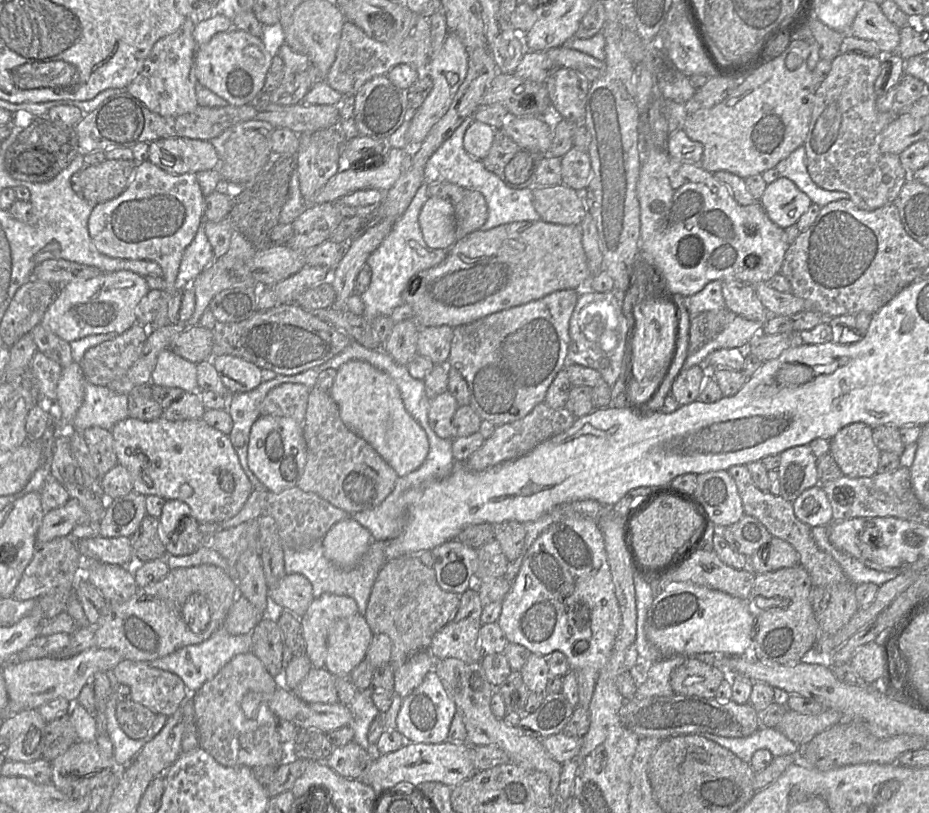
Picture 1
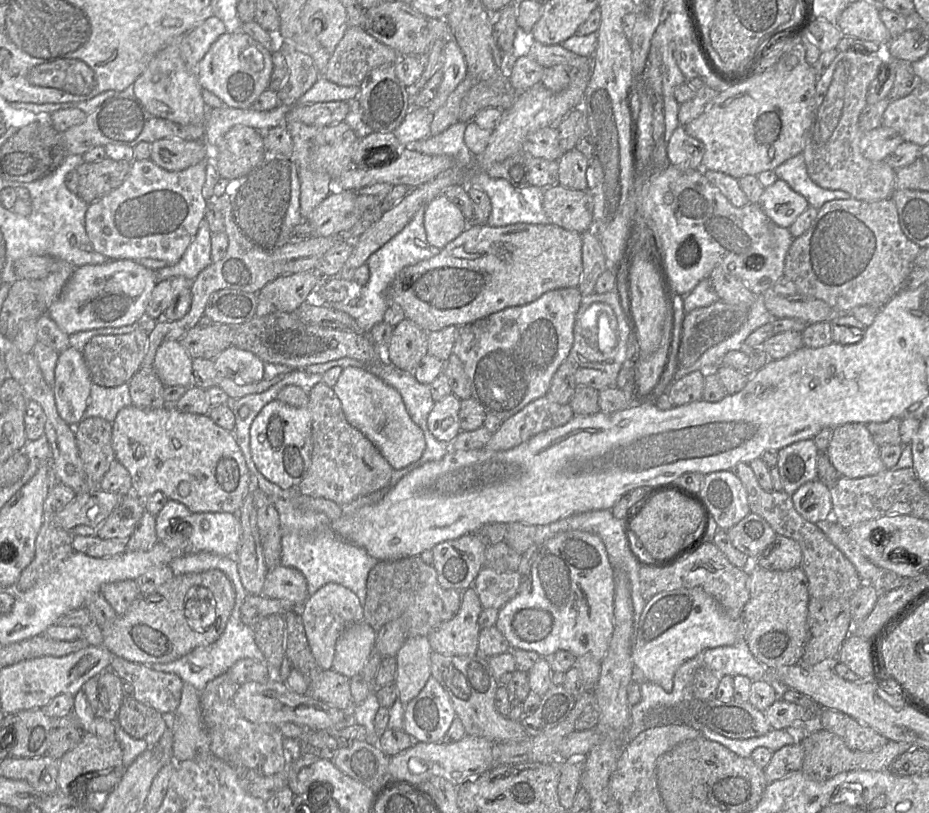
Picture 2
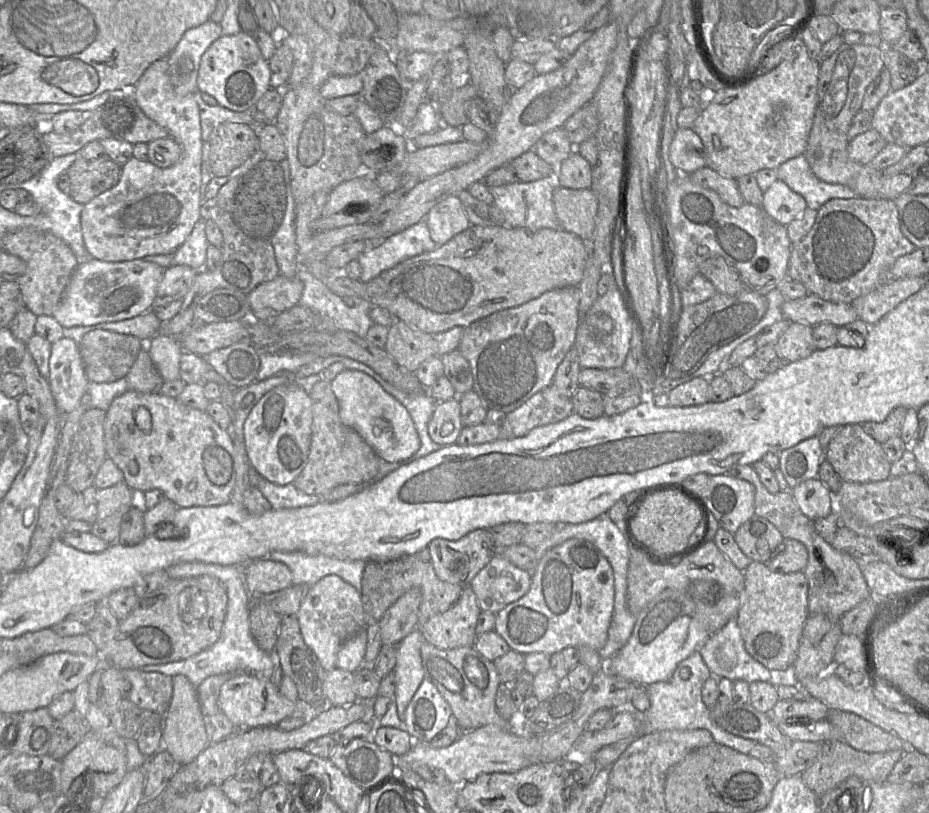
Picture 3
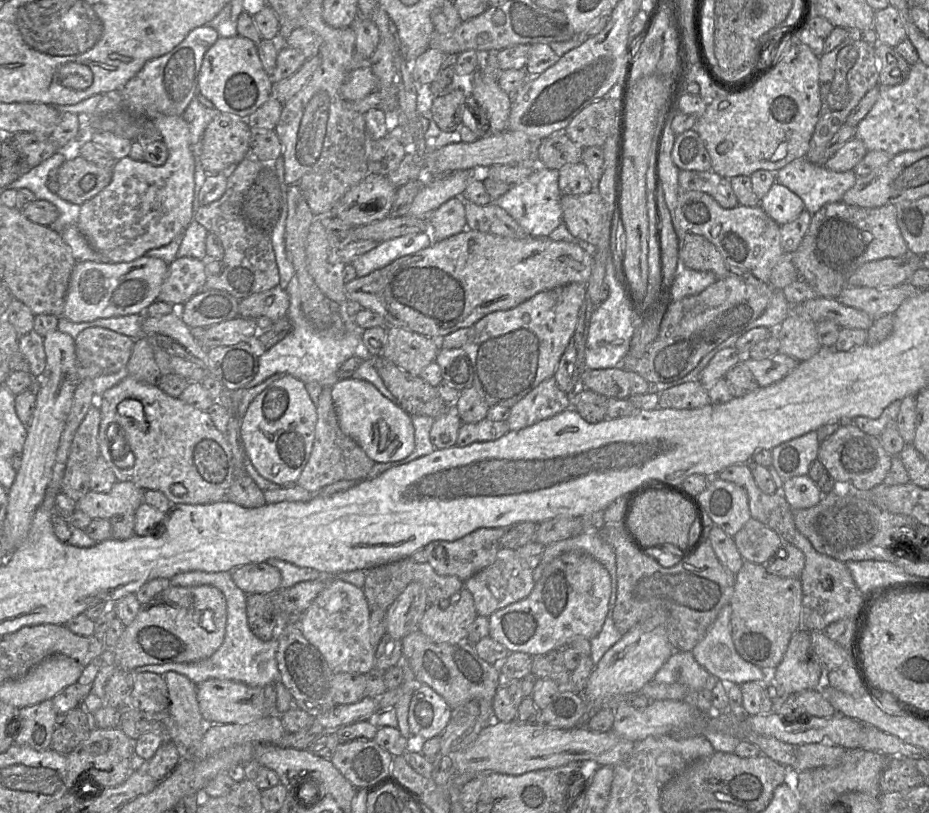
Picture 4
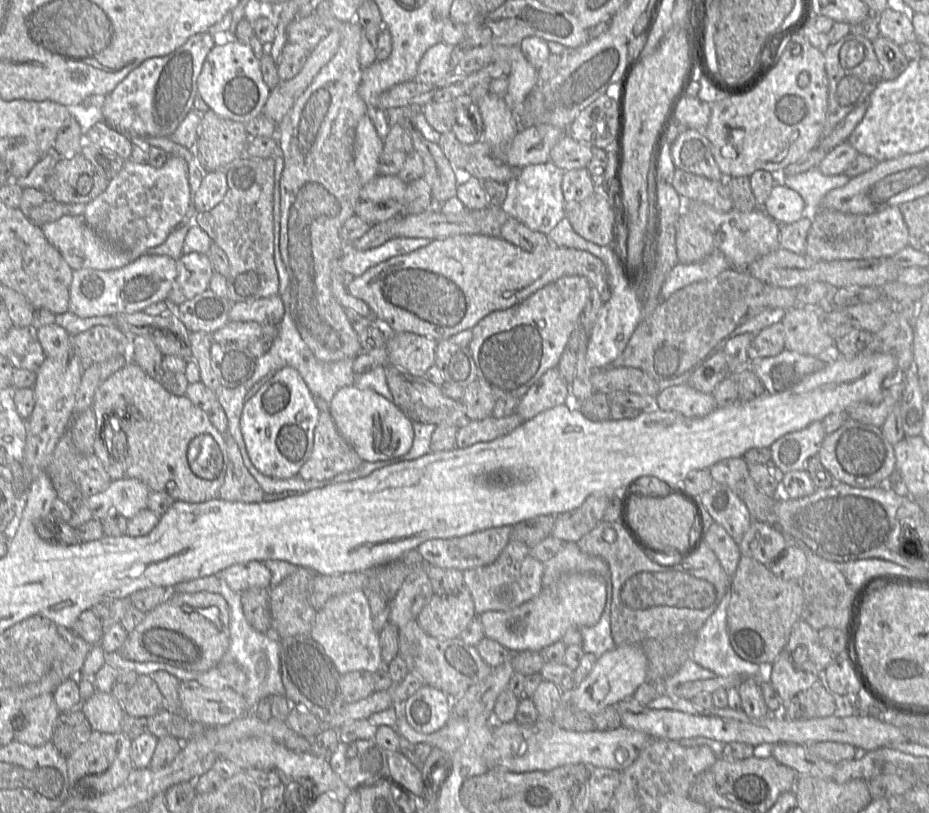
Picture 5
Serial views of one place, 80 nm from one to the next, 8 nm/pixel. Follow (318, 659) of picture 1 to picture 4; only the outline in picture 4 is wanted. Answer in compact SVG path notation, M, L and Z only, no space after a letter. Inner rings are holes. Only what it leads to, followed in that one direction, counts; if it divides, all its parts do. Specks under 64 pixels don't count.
M326 581L326 587L311 602L299 618L299 627L304 637L318 649L333 673L349 672L366 674L375 668L376 648L372 645L369 631L371 610L362 588L343 581Z

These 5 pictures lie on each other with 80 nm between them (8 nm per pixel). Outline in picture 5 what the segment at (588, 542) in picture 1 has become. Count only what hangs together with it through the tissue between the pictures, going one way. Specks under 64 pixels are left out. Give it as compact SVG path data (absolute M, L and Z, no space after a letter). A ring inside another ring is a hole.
M586 573L563 574L557 581L544 587L531 600L509 611L487 611L477 617L483 624L485 637L497 641L513 652L532 650L542 652L549 645L562 639L571 627L594 626L604 611L606 605L606 582L602 577Z

